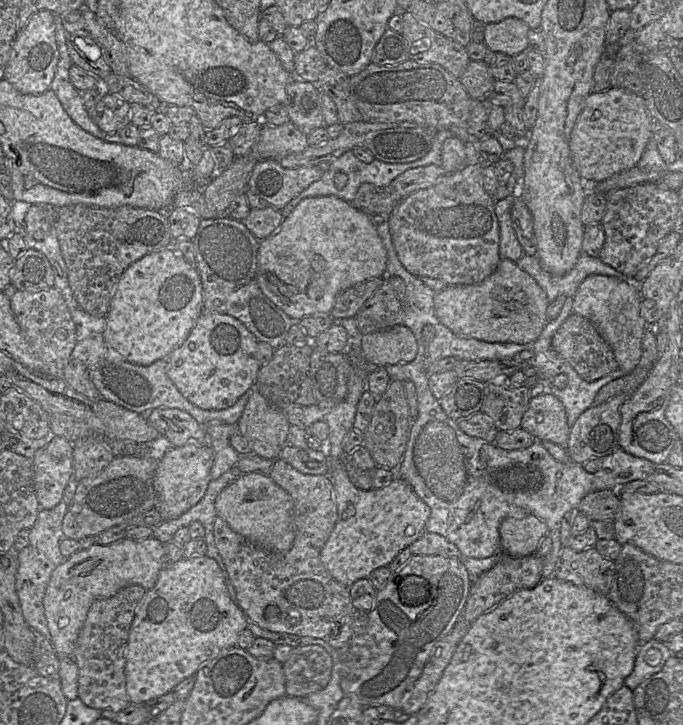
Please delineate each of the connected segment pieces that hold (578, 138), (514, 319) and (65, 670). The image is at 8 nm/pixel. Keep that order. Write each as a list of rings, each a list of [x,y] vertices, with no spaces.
[[[610,87],[602,92],[591,92],[577,118],[570,135],[570,151],[574,166],[585,183],[595,184],[614,174],[635,167],[653,137],[653,119],[642,96],[627,89]]]
[[[501,259],[495,271],[474,285],[449,285],[435,291],[439,321],[459,336],[495,343],[533,344],[547,324],[549,301],[536,281],[510,259]]]
[[[153,536],[140,541],[123,539],[109,545],[95,544],[67,558],[52,573],[43,600],[50,641],[59,659],[59,679],[68,701],[78,698],[76,642],[94,601],[110,598],[121,589],[139,585],[152,589],[161,570],[164,544]]]

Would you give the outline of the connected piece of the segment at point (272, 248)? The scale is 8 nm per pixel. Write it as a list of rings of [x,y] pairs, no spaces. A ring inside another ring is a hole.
[[[318,196],[302,199],[293,211],[282,220],[279,227],[268,237],[259,242],[256,256],[256,281],[264,296],[276,307],[282,310],[291,319],[300,321],[302,318],[314,314],[329,314],[333,308],[337,296],[344,290],[374,277],[386,277],[387,251],[379,237],[373,219],[363,211],[355,208],[352,203],[340,197]]]

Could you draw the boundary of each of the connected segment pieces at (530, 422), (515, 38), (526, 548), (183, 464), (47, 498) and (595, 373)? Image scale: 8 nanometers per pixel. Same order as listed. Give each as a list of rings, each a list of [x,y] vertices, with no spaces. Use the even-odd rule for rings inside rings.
[[[549,393],[530,399],[520,427],[536,440],[547,440],[562,447],[566,446],[571,430],[563,404]]]
[[[508,17],[498,23],[485,25],[483,43],[495,53],[515,56],[527,50],[529,30],[521,19]]]
[[[534,515],[521,519],[505,518],[499,526],[501,551],[516,558],[532,555],[536,552],[539,542],[547,534],[547,525]]]
[[[187,443],[165,453],[158,461],[154,476],[156,492],[154,509],[158,511],[163,521],[180,517],[202,499],[211,480],[212,465],[213,451],[204,444]]]
[[[63,437],[52,440],[39,449],[33,458],[34,484],[41,509],[57,506],[73,476],[74,444]]]
[[[572,313],[554,334],[553,349],[587,382],[596,381],[618,369],[611,347],[585,317]]]

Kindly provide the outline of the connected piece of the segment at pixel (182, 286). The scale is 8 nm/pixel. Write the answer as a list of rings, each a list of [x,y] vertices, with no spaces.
[[[164,248],[151,252],[132,263],[117,283],[106,315],[104,338],[108,346],[126,361],[149,366],[170,353],[186,340],[203,312],[203,293],[199,274],[176,251]]]

